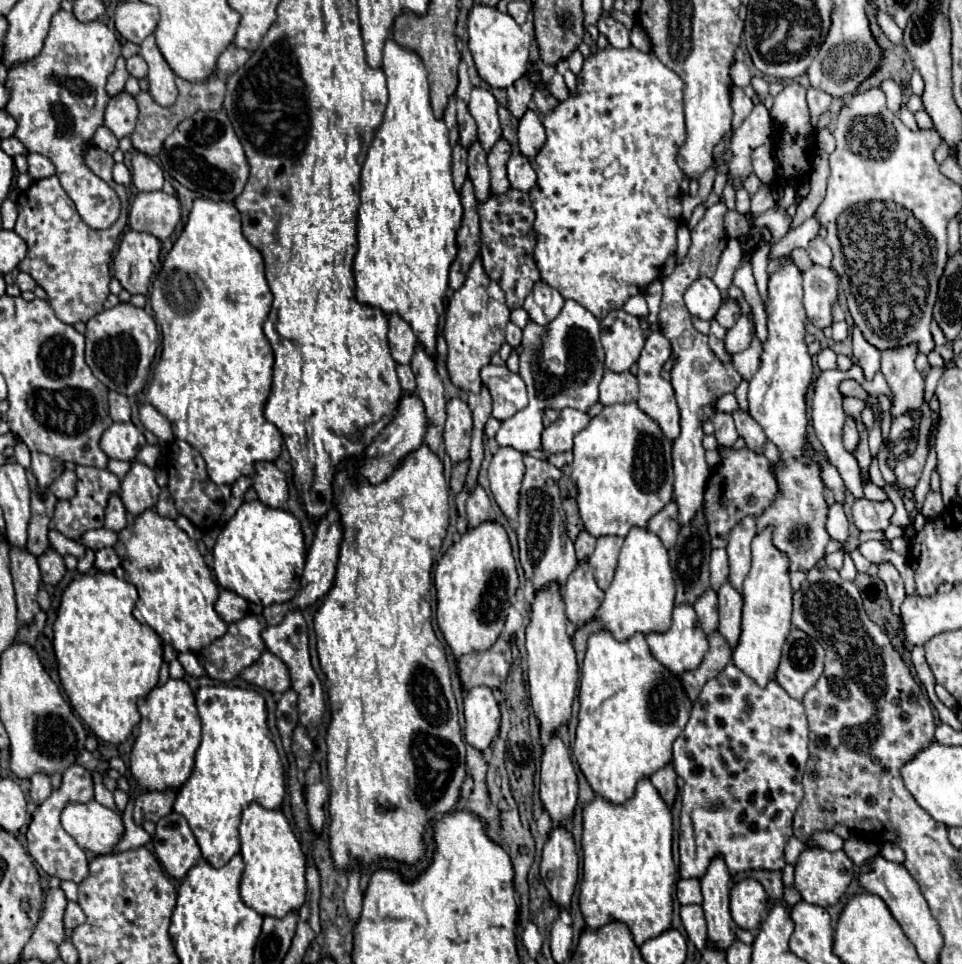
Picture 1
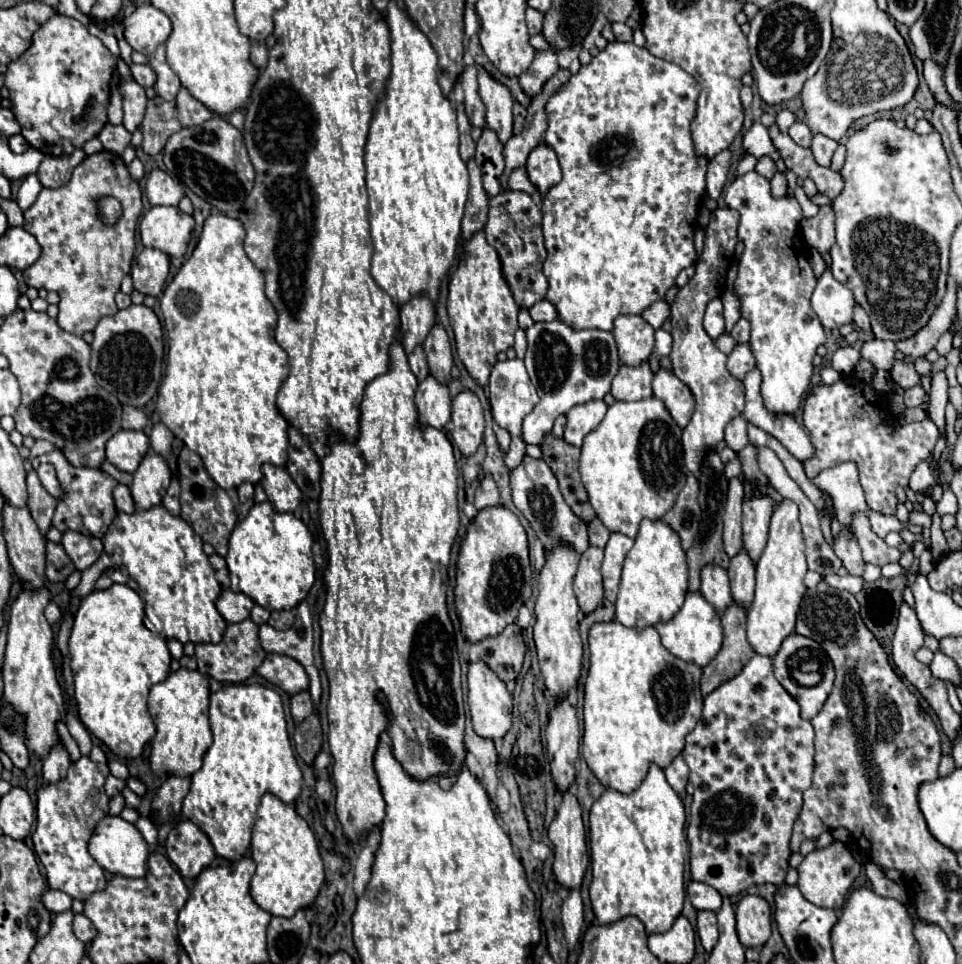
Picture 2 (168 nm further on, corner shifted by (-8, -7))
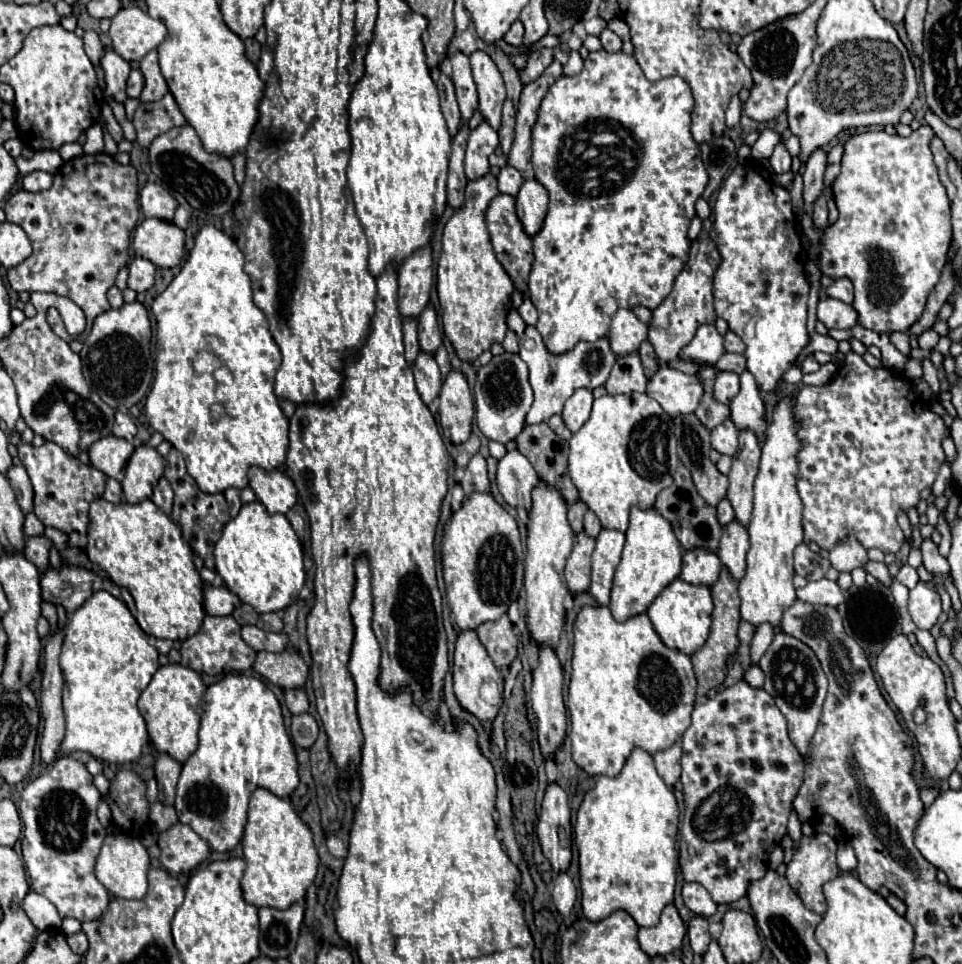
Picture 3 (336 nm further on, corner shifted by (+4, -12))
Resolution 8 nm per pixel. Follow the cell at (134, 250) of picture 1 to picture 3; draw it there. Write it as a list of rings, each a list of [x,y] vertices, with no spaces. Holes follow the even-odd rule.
[[[134,258],[132,264],[128,266],[130,276],[128,276],[128,288],[136,290],[136,292],[146,292],[152,284],[154,284],[154,274],[156,274],[156,266],[144,258]]]

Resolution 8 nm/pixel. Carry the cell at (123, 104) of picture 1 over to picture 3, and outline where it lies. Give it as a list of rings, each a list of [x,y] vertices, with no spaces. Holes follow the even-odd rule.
[[[110,46],[104,48],[100,66],[106,76],[106,96],[112,96],[118,102],[126,100],[126,80],[130,74],[130,64],[118,56]]]

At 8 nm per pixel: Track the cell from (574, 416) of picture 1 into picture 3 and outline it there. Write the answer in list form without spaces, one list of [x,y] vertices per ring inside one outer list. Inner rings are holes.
[[[578,388],[566,402],[564,410],[562,410],[562,418],[566,422],[566,426],[576,432],[588,418],[590,418],[590,410],[592,410],[592,390],[588,388]]]

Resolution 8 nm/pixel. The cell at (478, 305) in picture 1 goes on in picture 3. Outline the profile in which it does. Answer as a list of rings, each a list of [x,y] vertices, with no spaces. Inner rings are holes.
[[[486,174],[482,178],[470,180],[466,184],[466,196],[464,204],[454,210],[452,218],[444,226],[444,236],[442,236],[442,254],[438,262],[438,298],[442,304],[442,324],[444,332],[450,338],[456,354],[462,360],[474,362],[476,356],[480,356],[484,350],[490,348],[492,342],[502,342],[504,334],[508,330],[506,326],[506,316],[510,312],[510,296],[514,290],[514,284],[508,276],[508,272],[502,268],[502,264],[496,260],[496,254],[490,244],[488,228],[486,228],[486,208],[494,196],[498,196],[498,184],[494,174]]]

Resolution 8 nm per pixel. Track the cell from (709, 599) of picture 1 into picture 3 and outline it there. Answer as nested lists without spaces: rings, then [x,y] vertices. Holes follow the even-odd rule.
[[[694,548],[692,552],[684,552],[682,556],[682,572],[680,578],[690,584],[712,586],[718,580],[722,562],[718,554],[704,552],[704,548]]]

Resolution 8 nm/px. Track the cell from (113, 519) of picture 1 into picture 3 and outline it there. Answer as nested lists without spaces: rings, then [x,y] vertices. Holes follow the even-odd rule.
[[[108,478],[108,482],[106,482],[106,490],[104,490],[102,498],[108,500],[108,502],[114,502],[114,504],[122,502],[122,486],[120,486],[120,482],[114,480],[114,478]]]

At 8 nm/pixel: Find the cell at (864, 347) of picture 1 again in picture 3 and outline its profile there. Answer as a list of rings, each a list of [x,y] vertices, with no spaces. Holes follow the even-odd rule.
[[[848,278],[836,280],[832,286],[826,288],[826,292],[828,292],[830,298],[842,300],[842,302],[846,302],[846,304],[852,304],[852,300],[854,300],[854,294],[852,294],[852,282],[850,282]]]

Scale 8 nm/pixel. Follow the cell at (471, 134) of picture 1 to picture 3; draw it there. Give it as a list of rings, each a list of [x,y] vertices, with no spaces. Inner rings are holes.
[[[454,52],[448,58],[450,58],[452,68],[454,68],[452,80],[456,86],[456,98],[458,98],[460,114],[462,114],[462,120],[468,122],[470,116],[474,114],[474,110],[478,108],[478,94],[476,94],[472,70],[470,70],[470,60],[464,52]]]

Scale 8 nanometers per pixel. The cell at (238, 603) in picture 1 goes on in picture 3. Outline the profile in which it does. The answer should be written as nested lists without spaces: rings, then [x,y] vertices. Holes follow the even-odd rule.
[[[208,586],[204,590],[204,608],[206,614],[210,616],[228,616],[238,606],[240,606],[240,598],[234,592],[230,592],[226,586],[220,588]]]

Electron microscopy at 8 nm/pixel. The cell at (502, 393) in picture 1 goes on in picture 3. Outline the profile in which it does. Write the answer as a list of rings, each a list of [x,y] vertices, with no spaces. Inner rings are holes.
[[[504,352],[494,356],[486,366],[480,366],[474,386],[474,402],[476,424],[488,440],[496,440],[500,444],[514,440],[522,432],[524,418],[532,406],[532,388],[528,384],[528,366],[524,360],[518,354]]]

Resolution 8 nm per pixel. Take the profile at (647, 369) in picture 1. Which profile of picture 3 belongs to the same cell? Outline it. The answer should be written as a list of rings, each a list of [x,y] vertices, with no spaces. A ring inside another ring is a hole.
[[[658,368],[658,372],[648,382],[648,396],[652,396],[666,414],[678,416],[678,414],[690,414],[698,408],[704,386],[698,380],[698,376],[688,376],[680,370],[672,368]]]

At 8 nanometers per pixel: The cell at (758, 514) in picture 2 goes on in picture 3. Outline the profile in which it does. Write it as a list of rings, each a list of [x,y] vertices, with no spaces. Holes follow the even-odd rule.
[[[740,430],[740,448],[734,454],[734,464],[728,474],[728,500],[736,512],[736,520],[744,526],[750,522],[754,478],[760,462],[760,442],[752,430]]]

